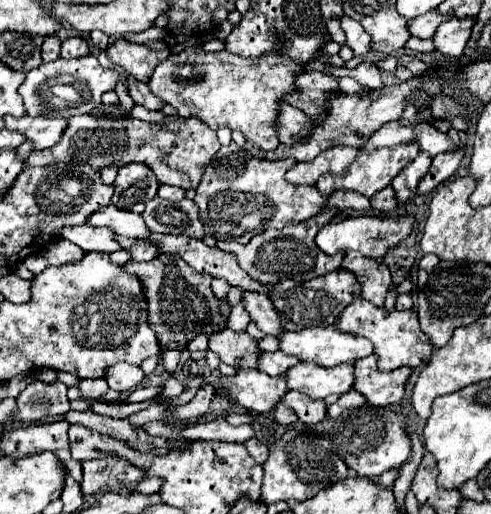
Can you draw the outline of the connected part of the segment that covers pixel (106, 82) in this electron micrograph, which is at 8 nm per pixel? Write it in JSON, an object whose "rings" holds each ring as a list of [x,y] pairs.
{"rings":[[[83,56],[83,58],[59,58],[55,62],[49,64],[41,64],[39,68],[27,72],[25,82],[19,88],[19,94],[23,96],[23,100],[27,102],[27,90],[39,90],[39,84],[45,82],[51,76],[59,76],[59,74],[77,74],[79,80],[85,80],[87,90],[91,92],[91,100],[83,106],[79,106],[79,114],[91,114],[99,104],[101,104],[101,96],[109,90],[115,90],[117,84],[127,84],[127,72],[119,74],[113,70],[105,70],[95,56]]]}

